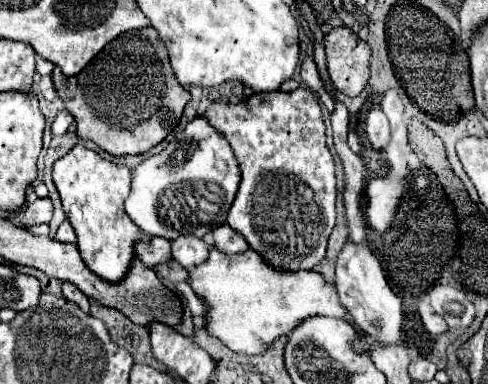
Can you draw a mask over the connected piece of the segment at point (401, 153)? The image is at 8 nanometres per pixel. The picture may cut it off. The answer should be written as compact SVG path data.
M389 89L383 99L381 99L381 107L385 111L385 115L389 117L389 123L391 123L391 143L389 147L385 149L385 159L389 163L389 173L385 177L375 177L367 183L367 197L369 197L369 205L367 205L367 211L365 211L365 217L367 217L367 223L375 229L375 231L385 231L391 227L393 223L393 215L395 215L395 209L397 209L397 203L399 199L405 195L405 189L407 189L407 179L409 179L409 167L407 167L407 159L405 155L409 153L409 145L407 145L407 125L403 121L403 101L401 97L397 95L395 89Z

